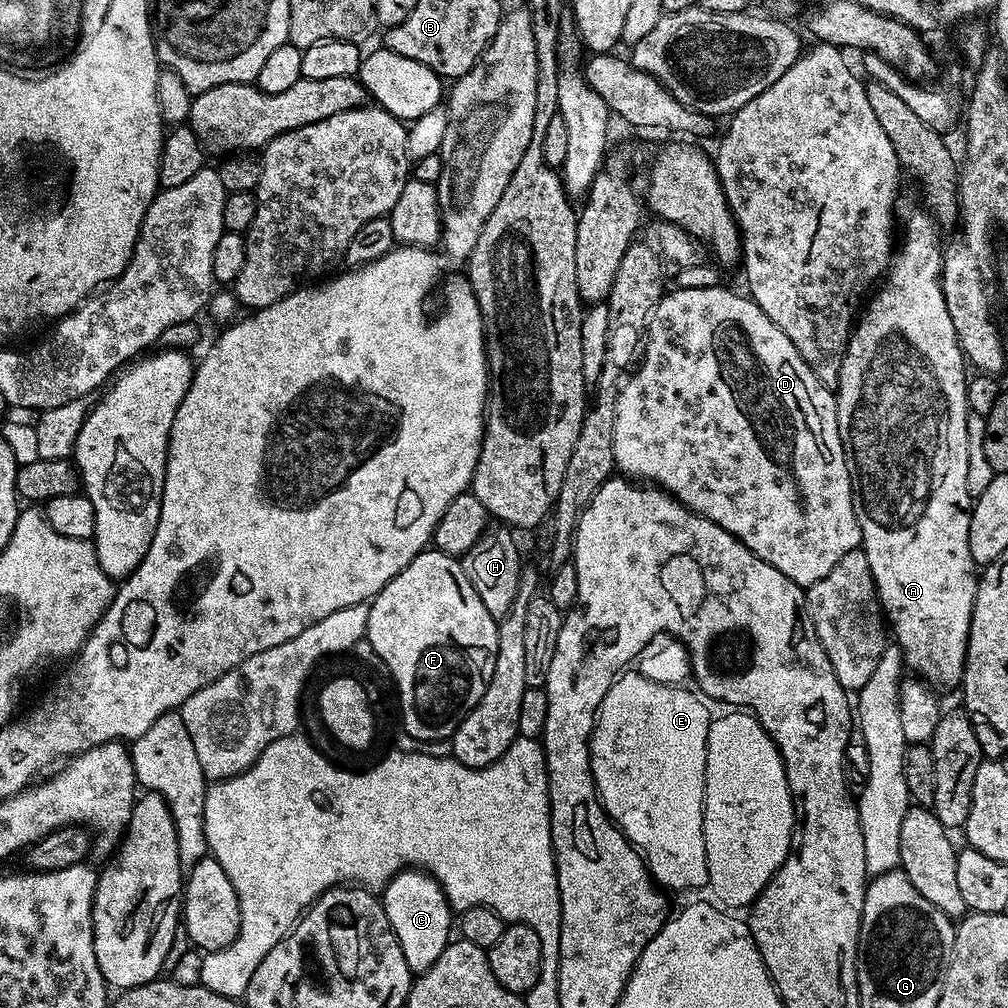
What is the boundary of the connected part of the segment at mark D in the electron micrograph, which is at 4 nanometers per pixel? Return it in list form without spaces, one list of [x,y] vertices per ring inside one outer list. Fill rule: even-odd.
[[[727,286],[668,290],[658,306],[654,306],[652,315],[648,317],[642,359],[620,386],[618,414],[614,418],[614,458],[617,469],[625,477],[636,482],[647,482],[667,492],[678,503],[685,504],[691,512],[722,526],[722,530],[741,540],[755,556],[770,562],[774,570],[786,574],[786,578],[798,585],[807,586],[818,582],[818,578],[826,578],[826,574],[830,574],[830,570],[834,570],[834,565],[842,559],[842,554],[850,554],[850,550],[861,547],[860,527],[852,505],[848,463],[844,457],[842,438],[838,434],[833,389],[822,386],[822,382],[814,378],[802,354],[794,350],[794,342],[790,342],[790,338],[786,338],[786,334],[782,334],[782,330],[778,330],[770,318],[766,318],[764,311],[752,301],[751,296],[739,296]]]

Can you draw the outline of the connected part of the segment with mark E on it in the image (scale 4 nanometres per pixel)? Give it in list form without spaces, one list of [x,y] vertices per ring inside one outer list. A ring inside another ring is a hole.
[[[625,670],[617,676],[606,698],[602,698],[600,708],[596,712],[596,724],[592,728],[592,738],[588,742],[588,755],[592,757],[592,777],[596,783],[596,793],[600,796],[600,804],[604,812],[611,818],[628,843],[644,857],[652,879],[661,889],[673,888],[676,892],[684,892],[687,888],[704,888],[708,883],[708,867],[706,866],[706,842],[704,841],[704,775],[706,774],[706,746],[708,745],[708,727],[712,716],[708,714],[705,701],[687,692],[687,687],[662,684],[646,678],[639,670]]]

